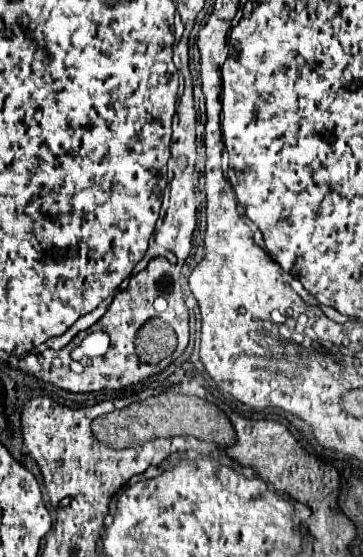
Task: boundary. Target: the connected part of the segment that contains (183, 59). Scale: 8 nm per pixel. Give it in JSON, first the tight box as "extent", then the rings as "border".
{"extent":[173,33,189,70],"border":[[[184,33],[178,43],[174,48],[173,62],[178,70],[178,68],[188,65],[189,69],[189,36],[184,40]]]}

